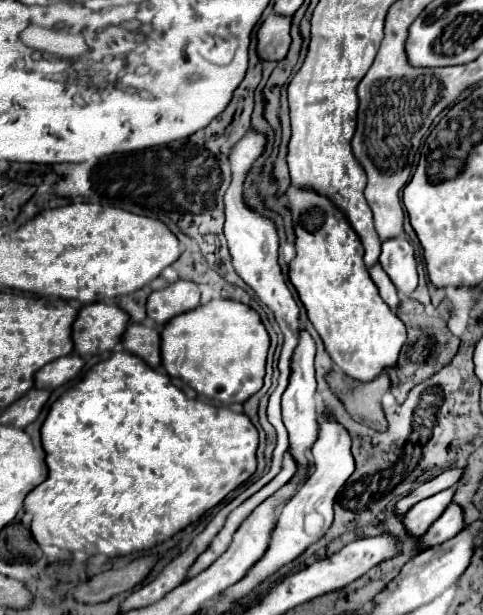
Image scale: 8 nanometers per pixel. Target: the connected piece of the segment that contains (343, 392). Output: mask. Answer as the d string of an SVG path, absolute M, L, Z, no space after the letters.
M332 371L328 375L328 383L332 391L338 393L352 419L356 419L358 423L366 423L376 431L386 431L386 419L380 401L382 395L390 389L388 375L380 375L374 381L360 383L344 373Z

